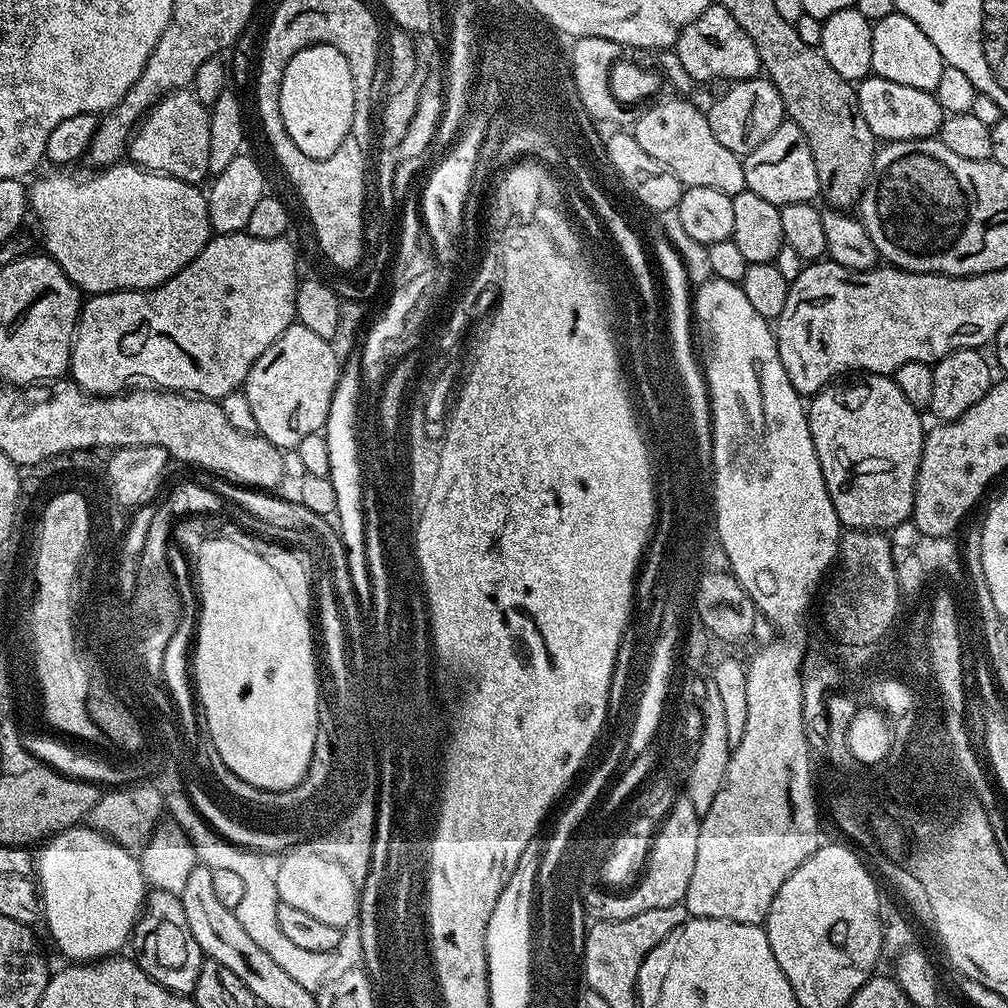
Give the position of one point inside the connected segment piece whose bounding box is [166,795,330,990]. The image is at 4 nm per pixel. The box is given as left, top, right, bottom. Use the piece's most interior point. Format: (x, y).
(257, 912)

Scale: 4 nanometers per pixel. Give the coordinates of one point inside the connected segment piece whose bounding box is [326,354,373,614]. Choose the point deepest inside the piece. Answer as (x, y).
(342, 431)

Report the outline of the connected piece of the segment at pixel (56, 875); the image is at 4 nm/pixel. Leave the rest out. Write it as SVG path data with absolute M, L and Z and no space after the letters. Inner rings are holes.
M91 826L65 828L47 837L35 849L34 876L40 889L43 923L48 923L48 932L65 961L95 962L119 953L123 949L120 947L129 943L146 903L146 881L139 859L131 851Z

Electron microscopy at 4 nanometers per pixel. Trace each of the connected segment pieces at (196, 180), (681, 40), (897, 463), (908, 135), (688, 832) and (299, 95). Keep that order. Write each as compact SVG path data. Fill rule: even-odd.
M191 90L168 93L153 104L136 125L128 141L127 155L131 163L147 172L173 176L187 184L203 185L210 176L207 166L210 157L209 109Z
M718 2L709 3L708 8L702 10L698 18L694 18L694 22L690 22L681 30L674 50L678 58L682 58L682 66L686 66L686 74L690 74L696 82L751 80L759 77L762 72L758 50L750 34L746 34L746 30L742 30L742 26L734 22L730 10L726 10Z
M871 374L852 378L849 384L833 382L821 392L816 393L807 401L808 425L810 426L810 438L814 438L814 450L818 454L818 462L822 466L822 478L826 482L826 490L830 494L830 502L834 502L834 514L838 514L838 522L841 529L853 532L887 533L898 527L900 523L906 523L912 519L912 507L914 506L914 494L916 493L916 479L918 478L918 466L922 458L922 446L926 435L926 424L920 421L921 409L910 406L906 394L898 390L895 379L892 376L874 376Z
M869 74L855 85L858 110L866 118L866 126L876 136L877 141L926 140L939 133L944 123L945 113L940 108L932 92L923 92L914 86L902 86L886 78Z
M687 794L677 795L671 801L668 813L660 820L647 861L642 868L640 881L635 881L636 889L620 904L620 912L633 916L642 914L642 910L659 910L662 906L682 904L688 895L690 878L694 878L694 862L698 862L698 834L701 816L694 810Z
M334 46L300 48L286 66L280 87L280 113L286 134L310 158L330 158L351 132L354 119L354 80L346 58Z

